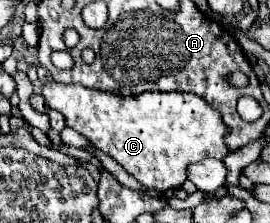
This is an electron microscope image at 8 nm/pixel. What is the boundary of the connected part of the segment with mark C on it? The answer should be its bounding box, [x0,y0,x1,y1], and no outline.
[42,80,230,191]

